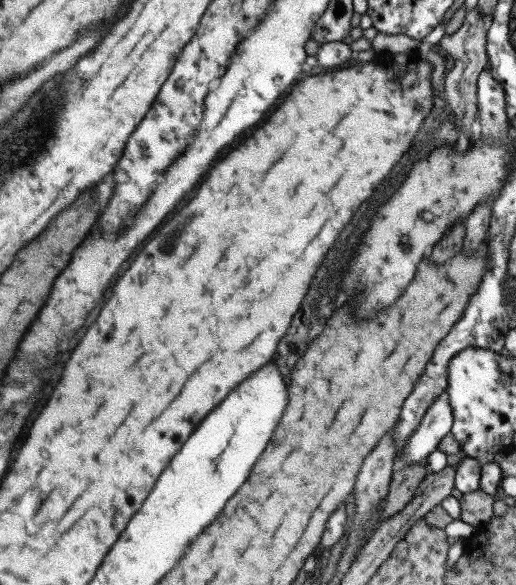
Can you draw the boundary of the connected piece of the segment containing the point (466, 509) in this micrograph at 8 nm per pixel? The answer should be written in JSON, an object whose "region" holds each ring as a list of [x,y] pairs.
{"region":[[[480,491],[463,493],[459,499],[460,521],[477,526],[487,522],[492,517],[492,495]]]}

